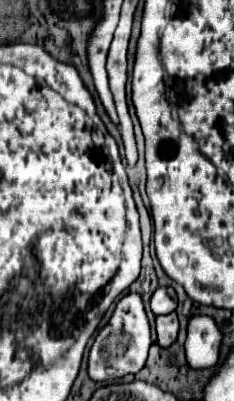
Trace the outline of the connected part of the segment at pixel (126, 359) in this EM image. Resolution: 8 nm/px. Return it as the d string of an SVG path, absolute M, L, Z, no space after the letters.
M129 293L115 305L115 311L109 319L109 323L99 331L95 337L91 349L89 349L89 361L87 361L87 373L93 381L115 381L129 373L137 373L143 369L147 361L147 351L151 345L149 335L149 321L143 307L143 301L137 293Z

